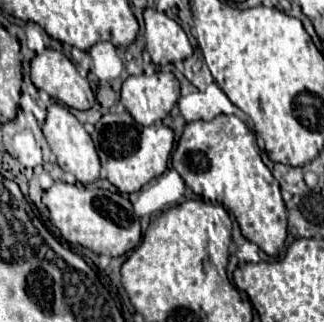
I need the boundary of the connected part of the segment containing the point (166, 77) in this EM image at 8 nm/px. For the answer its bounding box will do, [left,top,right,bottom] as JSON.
[122,73,180,123]

